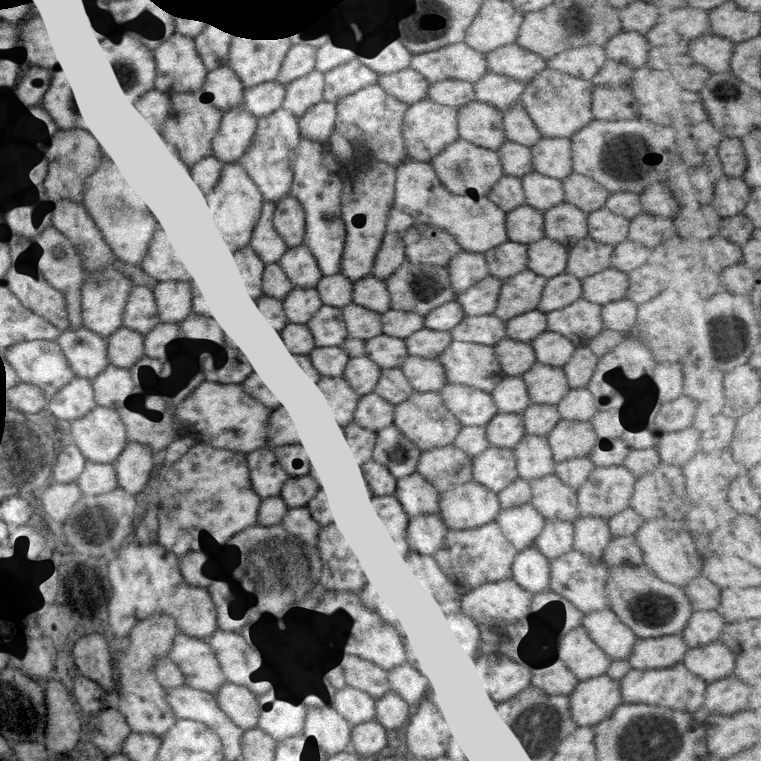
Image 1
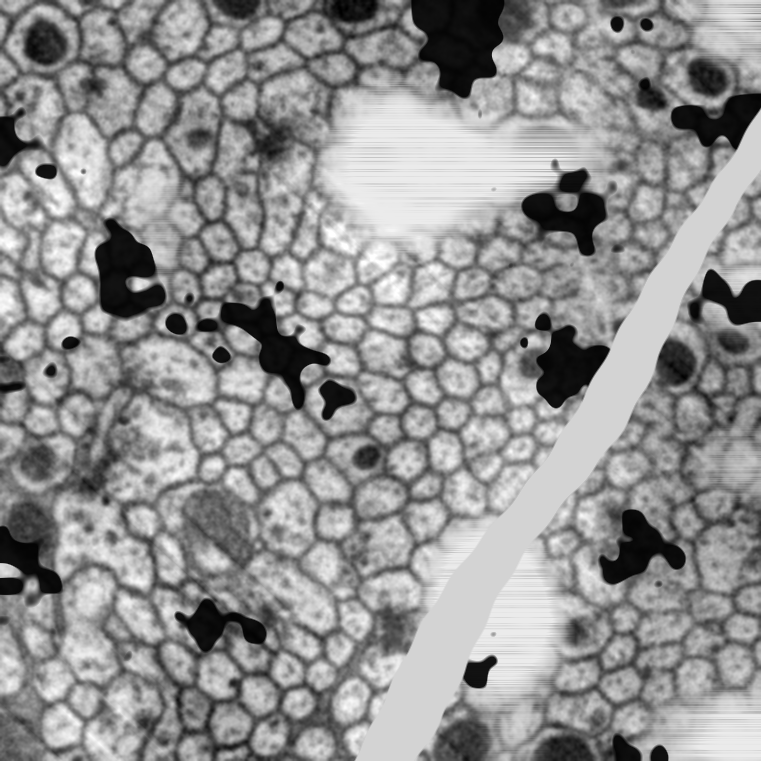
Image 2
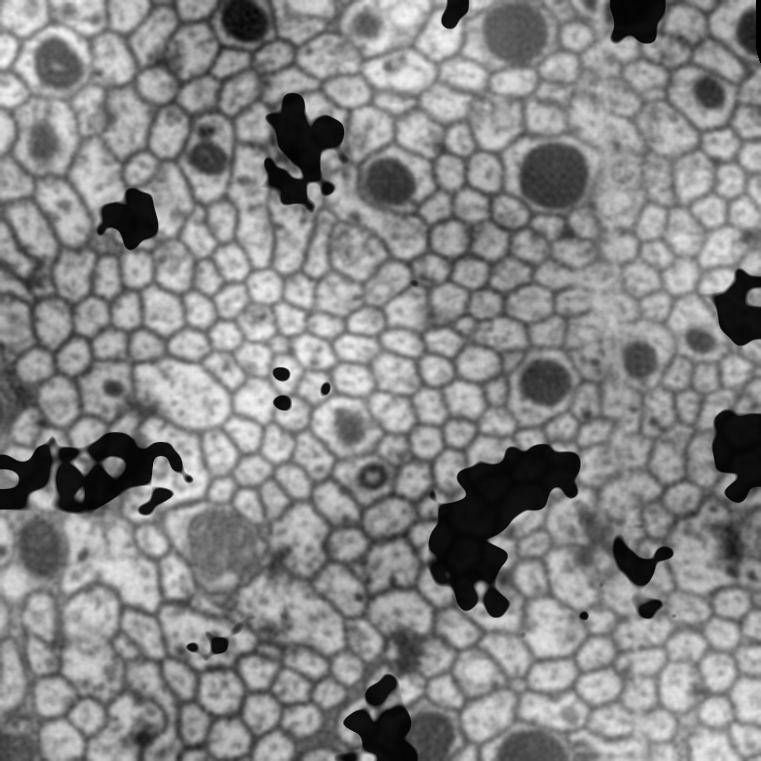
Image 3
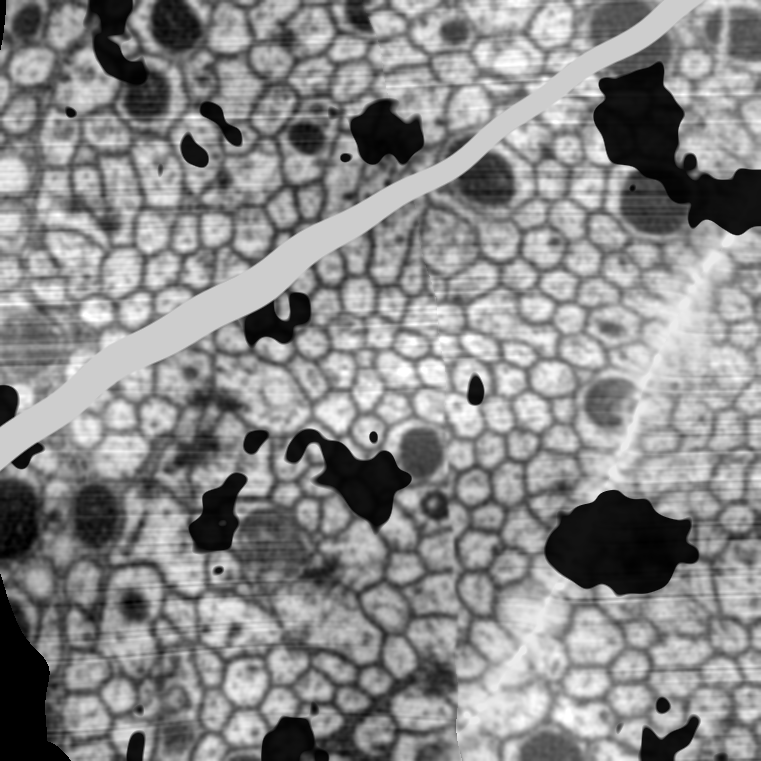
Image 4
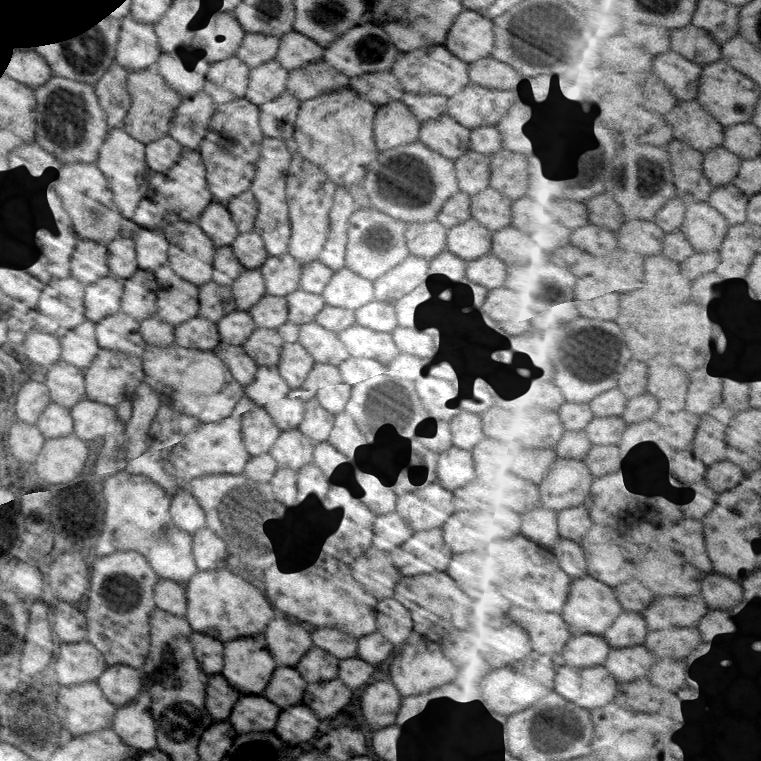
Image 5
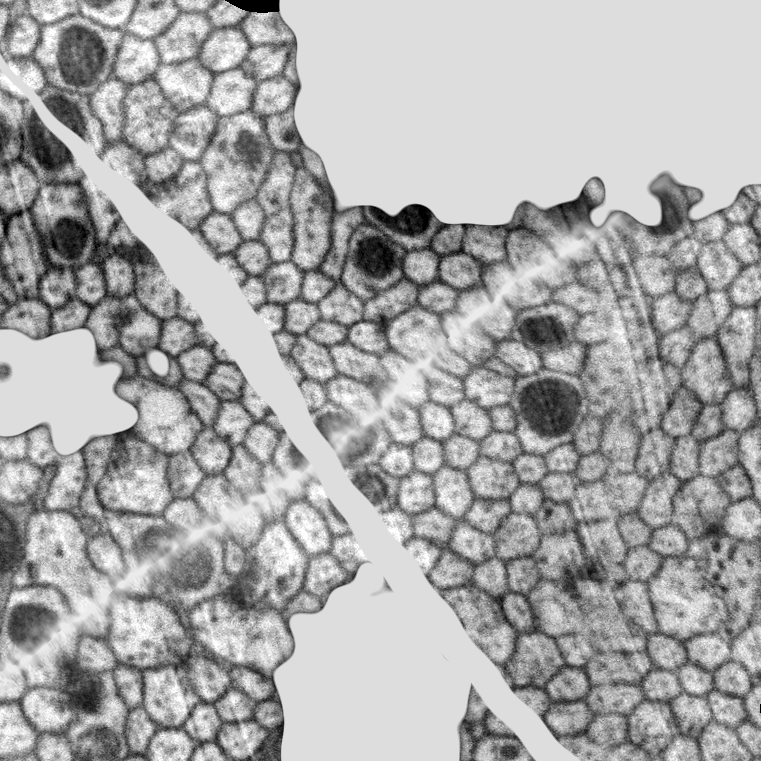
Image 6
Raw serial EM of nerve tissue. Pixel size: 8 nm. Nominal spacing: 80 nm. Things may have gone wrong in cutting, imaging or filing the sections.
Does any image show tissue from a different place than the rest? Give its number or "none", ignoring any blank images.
none

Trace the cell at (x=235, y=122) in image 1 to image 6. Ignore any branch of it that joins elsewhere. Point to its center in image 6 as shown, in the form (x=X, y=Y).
(x=193, y=129)

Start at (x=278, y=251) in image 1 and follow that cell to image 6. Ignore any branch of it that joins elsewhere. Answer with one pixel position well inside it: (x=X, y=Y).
(x=217, y=228)

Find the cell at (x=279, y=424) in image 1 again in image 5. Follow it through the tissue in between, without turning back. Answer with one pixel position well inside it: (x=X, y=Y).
(x=269, y=390)

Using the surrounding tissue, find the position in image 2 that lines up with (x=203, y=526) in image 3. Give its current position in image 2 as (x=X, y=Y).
(x=196, y=508)

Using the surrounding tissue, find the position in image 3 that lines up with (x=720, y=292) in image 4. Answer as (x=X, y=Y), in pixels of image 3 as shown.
(x=628, y=272)

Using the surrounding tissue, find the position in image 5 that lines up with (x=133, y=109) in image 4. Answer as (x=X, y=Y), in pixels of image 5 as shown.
(x=52, y=133)

